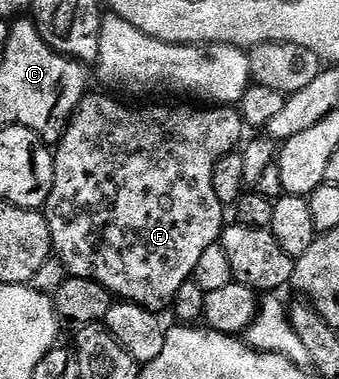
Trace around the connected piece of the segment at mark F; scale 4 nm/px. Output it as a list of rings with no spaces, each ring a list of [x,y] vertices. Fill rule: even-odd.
[[[111,94],[85,95],[76,114],[60,142],[55,144],[54,181],[56,187],[50,193],[48,202],[42,208],[52,233],[52,250],[55,258],[60,259],[73,279],[93,279],[98,281],[107,291],[111,291],[117,300],[137,303],[139,307],[160,309],[163,303],[171,304],[175,300],[178,289],[186,285],[195,276],[198,261],[202,261],[202,253],[210,249],[220,238],[225,226],[225,204],[218,201],[218,193],[214,193],[214,169],[216,162],[222,157],[233,154],[241,146],[245,138],[246,126],[241,112],[232,105],[188,105],[192,107],[127,107],[119,103],[119,98]]]

